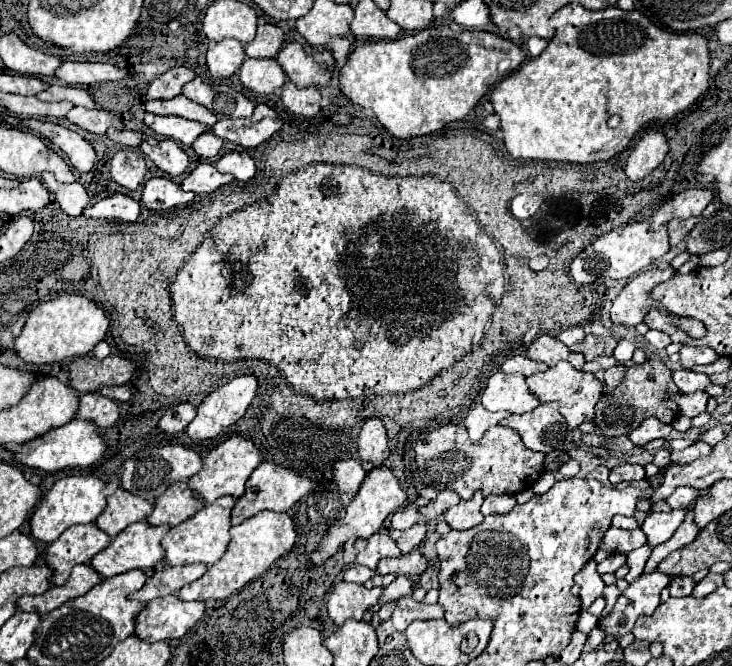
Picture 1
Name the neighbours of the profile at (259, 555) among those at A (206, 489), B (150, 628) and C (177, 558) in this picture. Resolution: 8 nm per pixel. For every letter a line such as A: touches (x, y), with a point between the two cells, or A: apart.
A: apart
B: touches (189, 600)
C: touches (225, 548)

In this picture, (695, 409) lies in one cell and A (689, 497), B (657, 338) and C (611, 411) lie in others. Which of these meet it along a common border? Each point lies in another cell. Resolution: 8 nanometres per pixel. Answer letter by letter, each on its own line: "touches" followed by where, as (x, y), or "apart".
A: apart
B: apart
C: touches (672, 400)

